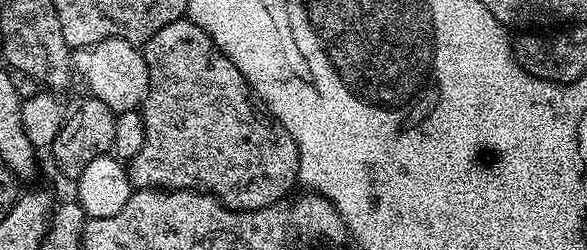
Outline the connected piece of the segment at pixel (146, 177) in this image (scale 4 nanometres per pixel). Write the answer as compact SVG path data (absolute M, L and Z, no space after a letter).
M189 17L172 21L168 25L164 25L164 29L160 29L160 33L153 35L144 44L141 53L148 65L150 87L140 104L144 123L144 145L141 146L134 159L129 160L128 163L130 182L135 188L164 191L205 191L216 196L224 206L231 207L233 211L255 211L261 207L270 207L274 203L283 202L295 190L293 187L296 187L298 183L296 141L290 136L288 129L284 129L284 125L277 123L274 116L255 98L250 86L246 84L245 77L240 73L240 69L236 69L236 65L232 65L232 61L228 61L228 57L224 57L222 50L215 45L212 37L208 37L208 33L204 33L204 29L200 29L200 25L193 23Z

